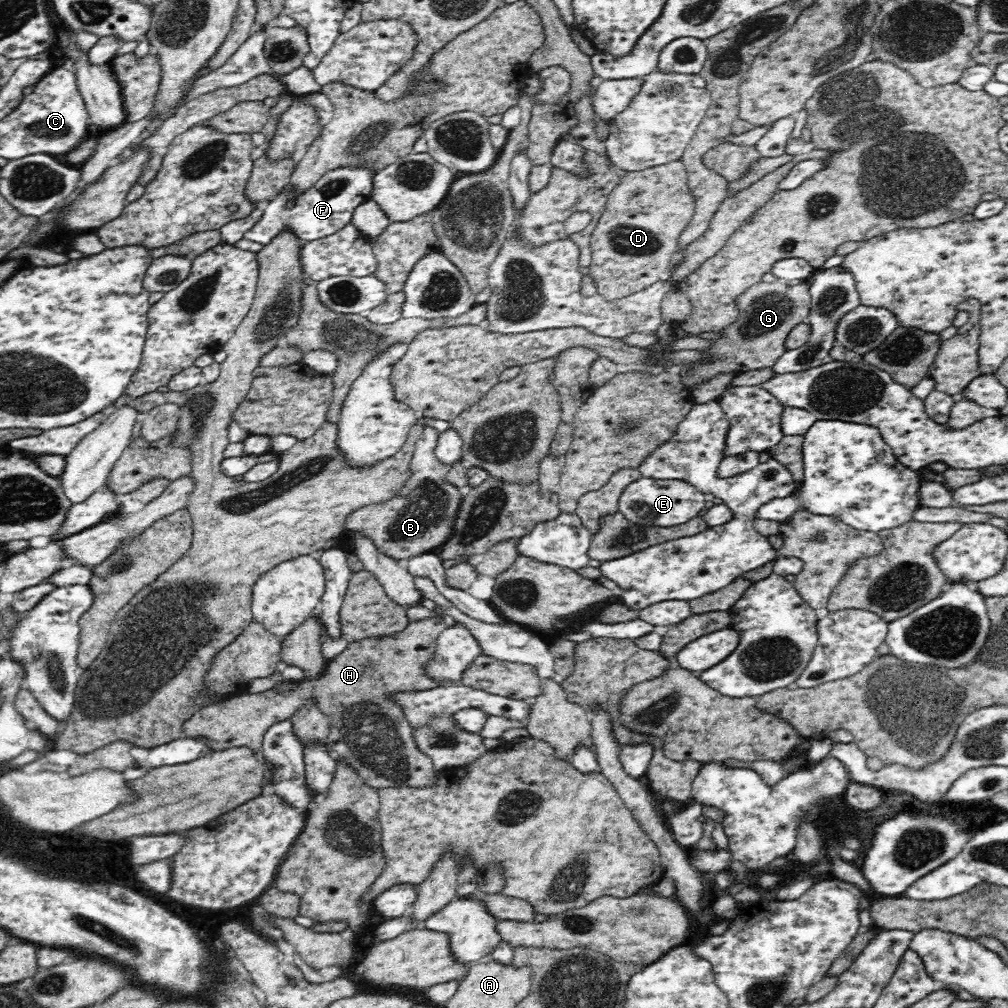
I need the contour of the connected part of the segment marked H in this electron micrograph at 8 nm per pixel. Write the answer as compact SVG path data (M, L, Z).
M436 607L435 616L409 625L393 635L363 638L350 643L338 656L327 663L324 674L318 679L302 680L291 691L278 693L269 689L260 693L242 692L230 699L220 700L216 704L208 704L196 711L183 724L182 737L206 737L208 751L219 751L230 747L244 746L252 749L254 753L262 750L263 736L273 724L289 720L301 706L308 701L314 701L320 710L329 718L330 732L328 733L327 746L336 758L348 761L349 765L361 777L364 784L372 788L398 788L411 786L412 788L428 788L434 786L439 771L435 768L432 759L426 756L415 743L413 730L402 713L402 707L388 699L392 692L412 692L412 690L430 690L439 684L425 675L423 668L435 653L435 644L438 636L448 626L444 623L442 615L444 609Z

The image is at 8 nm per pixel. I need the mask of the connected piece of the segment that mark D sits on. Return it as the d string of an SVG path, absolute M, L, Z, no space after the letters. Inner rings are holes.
M680 160L628 172L613 188L590 240L592 260L589 275L594 279L600 296L604 296L606 300L618 300L658 281L668 280L679 250L680 235L689 225L695 211L695 200L687 185L687 178L687 170Z

